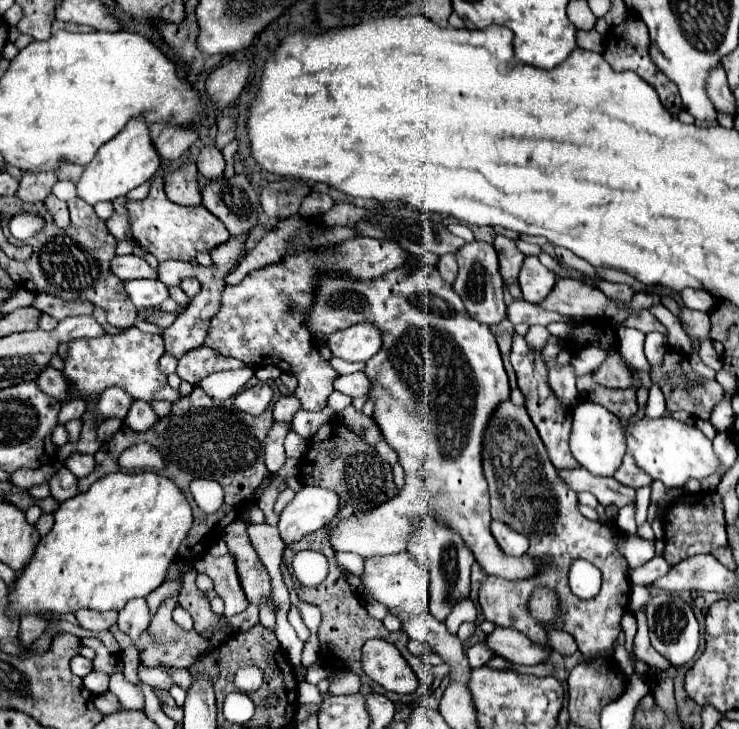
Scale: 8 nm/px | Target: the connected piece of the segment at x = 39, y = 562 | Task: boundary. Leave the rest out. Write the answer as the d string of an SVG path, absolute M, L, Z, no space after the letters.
M116 472L100 478L88 492L78 494L58 506L54 528L38 542L26 568L14 580L8 592L8 618L24 614L68 614L80 608L88 610L122 610L132 598L146 598L156 590L174 560L180 542L192 524L192 510L182 492L158 472Z

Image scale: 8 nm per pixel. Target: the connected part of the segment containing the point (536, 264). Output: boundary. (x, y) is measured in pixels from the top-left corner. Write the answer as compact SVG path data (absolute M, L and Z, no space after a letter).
M530 256L522 264L518 282L522 288L524 300L540 304L552 292L552 288L556 284L556 274L550 272L546 266L542 266L536 256Z

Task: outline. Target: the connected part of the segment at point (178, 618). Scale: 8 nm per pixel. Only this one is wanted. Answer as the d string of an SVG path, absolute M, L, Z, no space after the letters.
M176 606L176 610L174 610L174 622L178 626L182 626L184 630L192 630L192 616L182 606Z

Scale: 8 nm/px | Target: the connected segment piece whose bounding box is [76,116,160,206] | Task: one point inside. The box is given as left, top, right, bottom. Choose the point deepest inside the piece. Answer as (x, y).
(129, 159)

